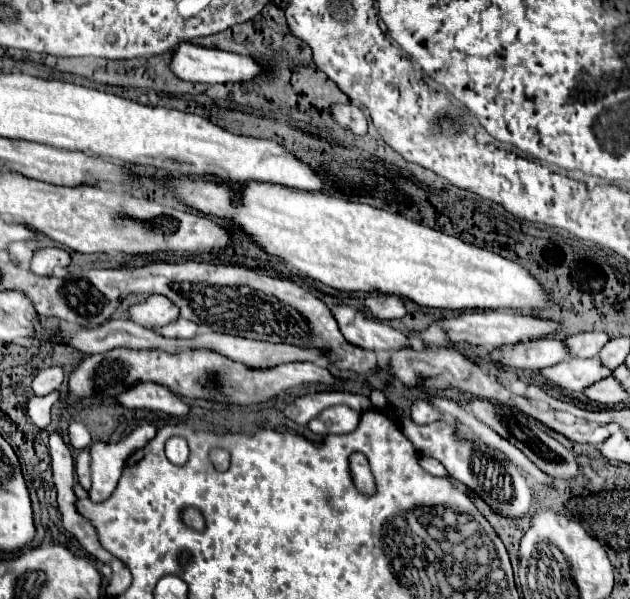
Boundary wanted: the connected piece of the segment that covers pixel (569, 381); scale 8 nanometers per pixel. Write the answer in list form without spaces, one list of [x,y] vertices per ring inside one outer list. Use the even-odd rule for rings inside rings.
[[[588,358],[588,360],[566,360],[566,362],[558,362],[550,368],[542,368],[538,370],[540,376],[544,376],[548,382],[552,382],[558,388],[566,388],[566,390],[584,390],[586,386],[590,386],[592,382],[598,382],[606,376],[612,374],[612,370],[606,370],[604,366],[600,366],[600,362],[596,358]]]

